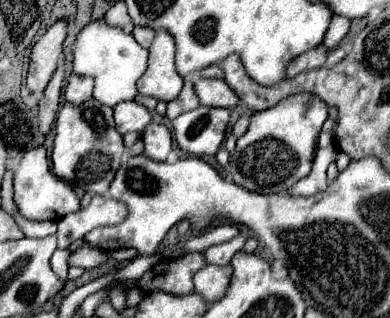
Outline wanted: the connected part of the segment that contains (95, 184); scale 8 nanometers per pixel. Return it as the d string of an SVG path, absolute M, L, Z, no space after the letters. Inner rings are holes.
M90 98L80 106L64 104L56 118L56 136L52 152L52 170L62 180L88 180L86 192L104 196L120 166L124 154L122 134L118 134L112 118L112 108Z

